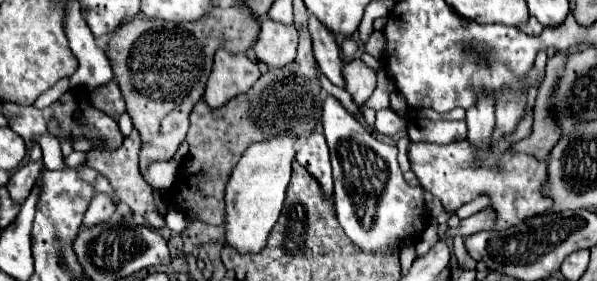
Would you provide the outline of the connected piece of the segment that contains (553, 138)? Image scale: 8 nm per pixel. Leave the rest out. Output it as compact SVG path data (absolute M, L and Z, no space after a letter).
M554 54L552 60L548 60L546 66L546 80L542 82L536 98L536 110L534 110L534 132L530 138L524 138L510 146L514 154L522 152L528 156L534 156L536 160L546 160L546 154L556 146L560 140L560 128L552 118L548 118L548 94L552 94L552 86L556 84L556 70L564 66L566 54Z

